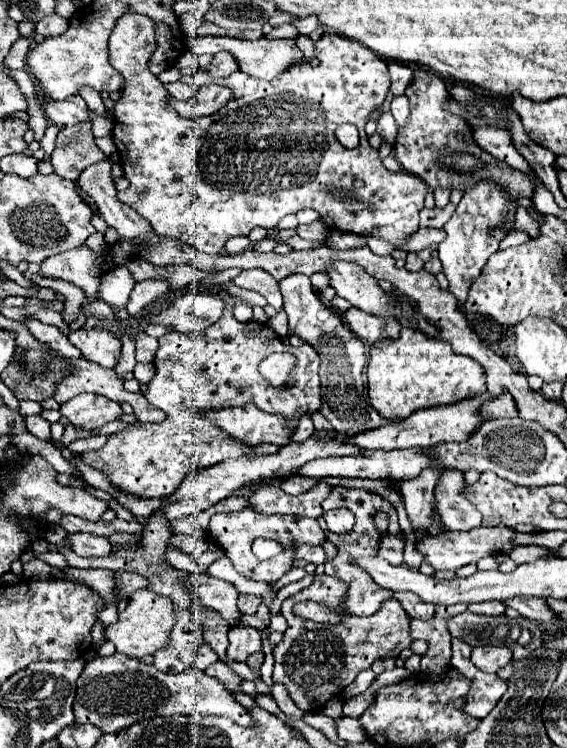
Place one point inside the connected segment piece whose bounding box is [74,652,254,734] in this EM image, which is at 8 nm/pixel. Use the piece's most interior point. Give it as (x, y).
(113, 692)

